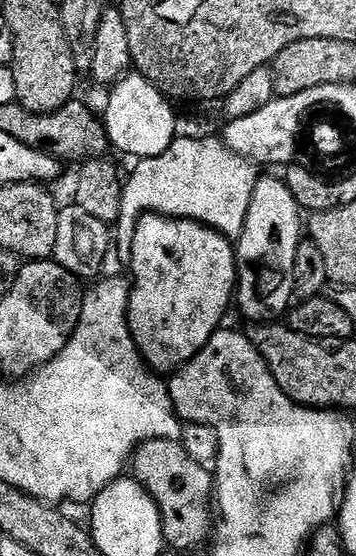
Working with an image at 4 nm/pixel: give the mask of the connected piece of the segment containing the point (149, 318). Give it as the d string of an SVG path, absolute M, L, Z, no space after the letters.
M144 214L134 229L128 265L134 273L130 291L130 331L134 343L151 370L181 371L210 343L215 330L223 325L226 309L232 306L238 281L235 247L231 239L198 222L166 218L163 214Z

